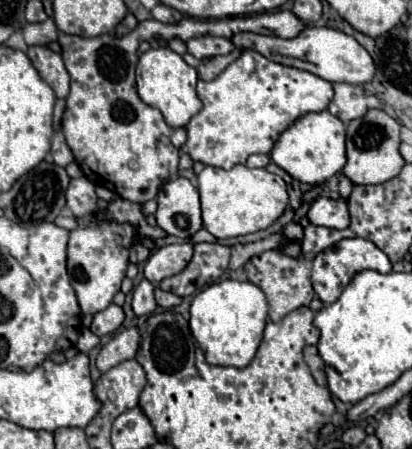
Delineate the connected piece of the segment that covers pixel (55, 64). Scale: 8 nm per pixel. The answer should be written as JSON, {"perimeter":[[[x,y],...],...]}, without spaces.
{"perimeter":[[[30,46],[28,58],[32,60],[34,68],[38,68],[42,80],[46,80],[46,84],[50,84],[50,88],[56,92],[56,96],[66,98],[70,92],[70,74],[66,72],[62,56],[46,46]]]}

